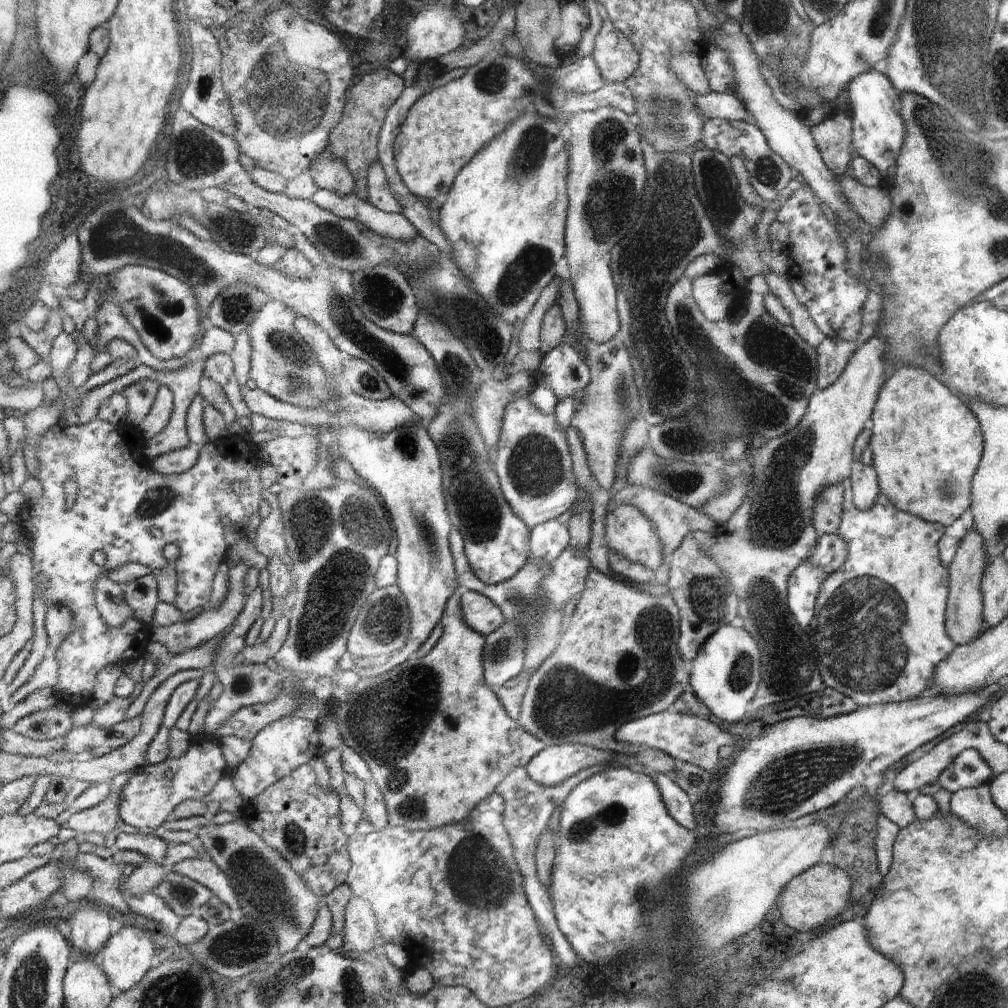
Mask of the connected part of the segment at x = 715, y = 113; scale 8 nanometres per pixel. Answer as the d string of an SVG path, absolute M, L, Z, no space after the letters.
M735 92L694 94L693 104L696 110L708 119L724 119L727 121L746 121L754 124L754 117L747 111L744 101Z

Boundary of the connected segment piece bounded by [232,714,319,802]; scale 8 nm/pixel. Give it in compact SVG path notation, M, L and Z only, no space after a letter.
M294 714L270 723L251 740L248 758L232 774L234 786L246 802L255 799L271 784L290 775L291 772L305 765L308 760L312 760L312 756L318 752L318 739L316 723L296 717Z

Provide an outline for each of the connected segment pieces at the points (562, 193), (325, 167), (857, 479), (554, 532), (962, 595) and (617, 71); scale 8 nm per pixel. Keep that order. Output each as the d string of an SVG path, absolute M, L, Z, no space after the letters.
M530 109L521 116L511 127L500 133L491 143L484 145L475 155L476 160L472 160L472 164L468 164L468 168L464 168L464 172L460 173L460 180L456 180L456 188L452 188L452 196L448 196L448 200L439 211L439 227L445 232L446 238L450 243L453 254L450 258L455 261L462 270L462 274L476 292L487 300L487 304L494 309L508 324L514 326L515 323L524 322L525 318L533 310L536 301L540 298L542 291L556 276L554 266L562 260L564 256L564 226L567 226L567 176L568 176L568 150L566 150L566 142L562 140L560 134L560 126L558 121L548 119L538 114L535 110Z
M326 154L315 160L312 170L315 170L312 176L318 189L333 192L341 197L354 194L356 178L351 175L342 158Z
M860 459L854 461L850 479L856 508L860 510L870 508L881 492L874 467L862 463Z
M558 519L549 520L546 523L536 525L530 532L530 560L534 560L536 565L547 563L552 567L553 562L565 551L570 544L569 532L566 525Z
M975 529L967 530L956 550L951 566L948 568L950 595L947 599L945 628L948 637L956 646L971 643L982 634L982 624L984 624L984 618L982 618L982 574L986 568L985 549L983 537Z
M604 14L601 19L603 23L590 56L600 68L605 82L625 83L638 68L638 51L627 36L614 26L609 16Z

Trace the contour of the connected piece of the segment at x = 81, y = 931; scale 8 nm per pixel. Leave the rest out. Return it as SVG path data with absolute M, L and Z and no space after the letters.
M102 906L85 907L76 913L74 920L74 946L90 954L102 952L112 936L112 918Z

